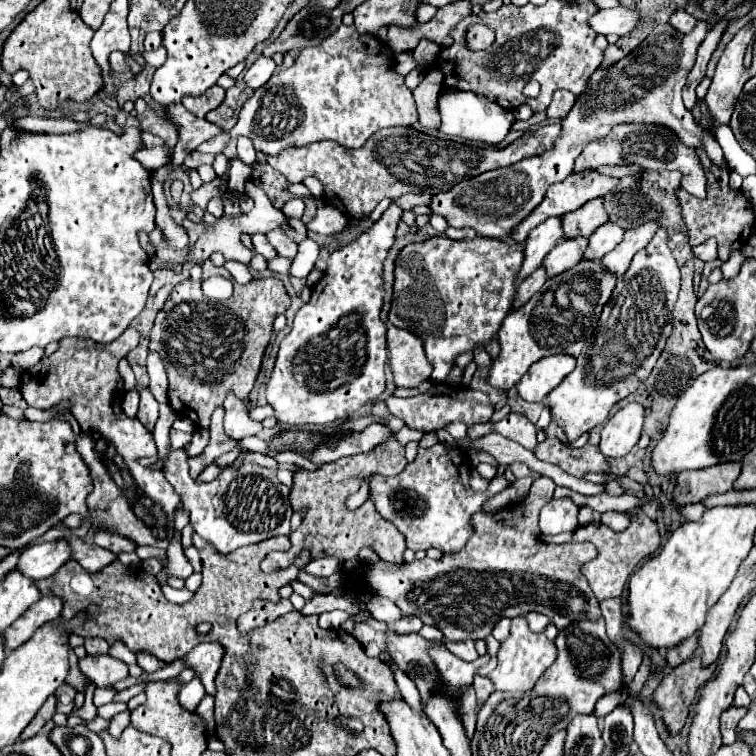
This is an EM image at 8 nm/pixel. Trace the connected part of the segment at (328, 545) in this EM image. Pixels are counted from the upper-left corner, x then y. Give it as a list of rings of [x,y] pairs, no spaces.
[[[388,441],[370,453],[342,457],[334,463],[326,463],[318,471],[300,469],[298,473],[294,473],[294,489],[290,495],[292,507],[300,509],[308,505],[308,513],[302,525],[290,535],[290,549],[287,552],[270,552],[260,565],[262,571],[270,573],[278,567],[286,568],[293,565],[294,559],[302,549],[310,551],[312,559],[334,555],[344,562],[358,559],[360,547],[371,546],[374,547],[381,560],[397,565],[403,563],[402,553],[406,549],[404,535],[392,523],[382,519],[374,509],[374,505],[370,503],[370,499],[356,511],[346,509],[346,499],[348,495],[360,489],[362,475],[372,475],[372,473],[396,475],[404,467],[406,467],[404,447],[396,441]]]

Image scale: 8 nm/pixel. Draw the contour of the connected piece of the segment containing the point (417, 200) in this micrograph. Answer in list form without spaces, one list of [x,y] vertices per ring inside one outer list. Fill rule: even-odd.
[[[408,193],[408,195],[398,197],[394,203],[396,203],[398,207],[402,207],[404,211],[410,211],[410,209],[412,209],[412,207],[416,207],[416,205],[428,205],[430,201],[432,201],[432,195],[426,195],[426,193],[422,193],[422,195]]]

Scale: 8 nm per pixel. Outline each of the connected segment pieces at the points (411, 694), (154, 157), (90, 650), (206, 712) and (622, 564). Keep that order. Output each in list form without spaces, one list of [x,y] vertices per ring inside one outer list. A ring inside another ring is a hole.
[[[392,669],[392,673],[394,673],[396,685],[398,685],[400,693],[402,693],[402,699],[404,699],[406,703],[410,703],[410,707],[414,707],[416,713],[424,713],[424,711],[422,711],[422,703],[420,703],[420,693],[416,691],[416,685],[414,685],[400,669]]]
[[[166,145],[154,147],[154,149],[140,149],[136,153],[136,159],[140,159],[140,163],[144,163],[144,167],[148,167],[150,171],[156,171],[168,163],[170,149]]]
[[[94,637],[94,639],[86,639],[84,641],[84,649],[86,649],[88,655],[100,655],[100,653],[108,653],[110,645],[102,637]]]
[[[204,697],[202,703],[198,705],[196,713],[200,713],[204,717],[204,722],[208,733],[213,733],[215,730],[215,719],[214,719],[214,697]]]
[[[640,507],[628,509],[626,515],[630,515],[632,523],[622,533],[612,531],[604,523],[588,523],[588,525],[578,527],[574,531],[574,535],[572,535],[572,541],[576,541],[576,543],[590,541],[598,549],[598,557],[594,561],[590,561],[590,563],[584,563],[584,567],[582,567],[582,575],[588,577],[588,583],[590,583],[590,587],[592,587],[592,591],[594,591],[598,601],[622,595],[624,587],[626,587],[626,583],[628,583],[628,579],[630,579],[630,575],[634,571],[634,567],[643,560],[652,557],[660,547],[658,527],[650,517],[646,517],[646,513]]]

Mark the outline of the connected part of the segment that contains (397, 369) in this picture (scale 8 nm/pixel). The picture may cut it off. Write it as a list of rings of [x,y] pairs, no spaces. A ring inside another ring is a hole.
[[[388,325],[388,351],[396,387],[418,387],[430,379],[432,365],[424,355],[424,343],[420,337]]]

